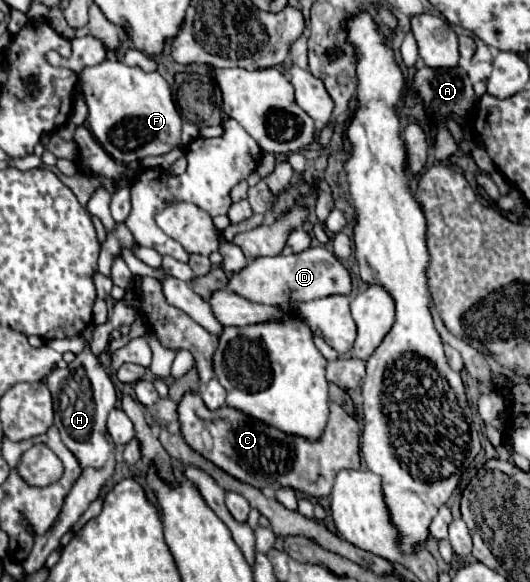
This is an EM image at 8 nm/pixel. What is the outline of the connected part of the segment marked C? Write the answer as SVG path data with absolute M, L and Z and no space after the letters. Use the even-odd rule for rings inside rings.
M189 390L177 404L181 434L185 442L203 458L213 462L217 468L237 478L243 484L265 490L293 488L303 496L323 498L329 496L333 478L343 468L359 468L359 424L353 416L349 416L339 404L331 402L329 422L323 434L317 440L301 438L295 434L285 434L267 422L257 418L249 418L249 414L241 414L241 410L233 410L231 406L223 406L221 410L211 412L209 418L201 418L197 414L197 392Z

